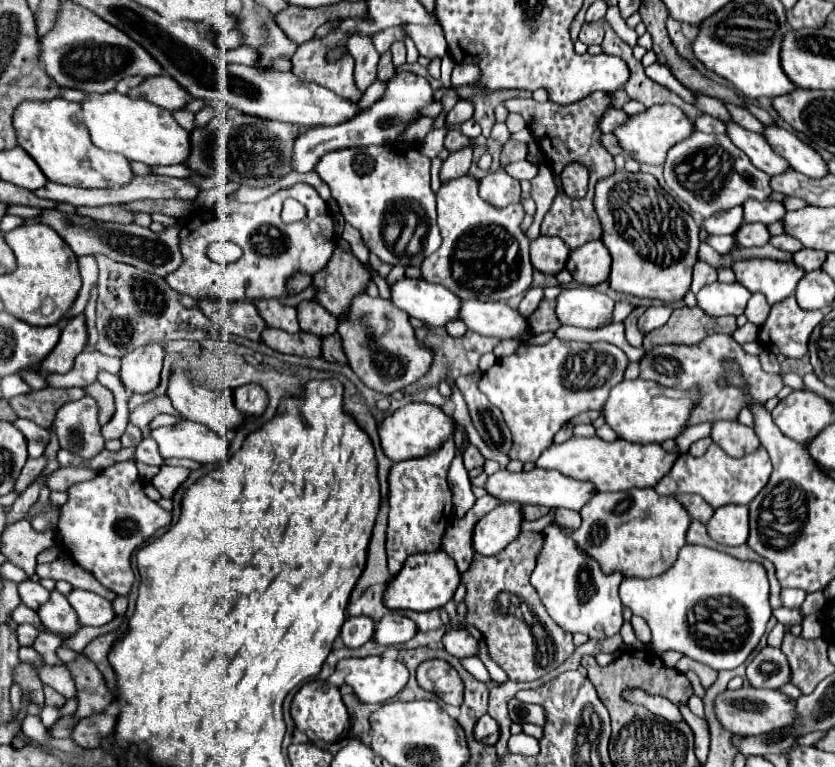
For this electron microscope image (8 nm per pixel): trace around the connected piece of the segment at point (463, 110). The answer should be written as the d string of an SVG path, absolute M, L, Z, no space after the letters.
M459 100L459 102L455 104L455 108L447 114L445 128L453 126L453 124L457 124L457 126L459 126L459 124L467 122L471 116L473 116L473 104L471 104L471 102L465 102L465 100Z

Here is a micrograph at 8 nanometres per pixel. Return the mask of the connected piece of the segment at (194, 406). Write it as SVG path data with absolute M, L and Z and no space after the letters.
M173 376L173 380L169 382L167 396L171 398L173 408L177 412L181 412L181 416L185 420L199 422L199 424L211 428L213 432L217 432L221 436L225 436L227 432L235 432L245 422L245 414L237 412L233 396L227 396L225 392L211 390L211 388L205 388L205 386L199 386L199 384L193 384L193 380L189 380L187 376Z

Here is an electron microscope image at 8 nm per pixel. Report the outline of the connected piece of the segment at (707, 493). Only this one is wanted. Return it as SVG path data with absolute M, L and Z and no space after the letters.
M711 444L709 450L699 458L683 454L675 462L673 470L657 482L655 490L661 496L671 496L679 492L699 494L711 508L719 508L725 504L749 504L767 484L769 476L771 476L771 460L763 446L751 454L745 454L743 458L731 458L721 448L717 448L717 444Z

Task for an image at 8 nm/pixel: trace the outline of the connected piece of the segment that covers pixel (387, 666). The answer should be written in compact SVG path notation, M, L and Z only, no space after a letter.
M383 656L343 658L337 662L337 668L347 670L345 684L349 684L357 698L365 704L383 704L391 700L409 680L405 664Z

